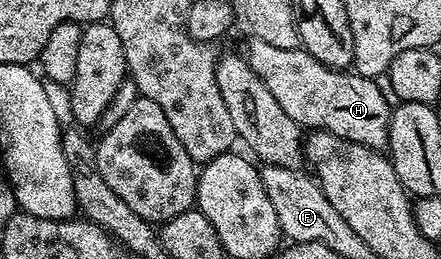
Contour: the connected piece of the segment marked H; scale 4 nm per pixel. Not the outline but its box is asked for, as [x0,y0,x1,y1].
[247,37,393,152]

